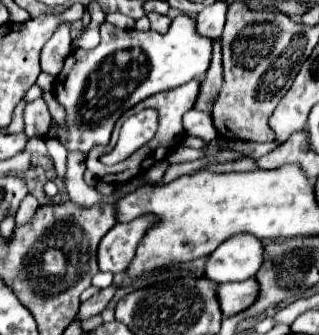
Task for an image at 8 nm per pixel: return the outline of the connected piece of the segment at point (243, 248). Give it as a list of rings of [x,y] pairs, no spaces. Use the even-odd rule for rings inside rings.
[[[235,234],[217,250],[213,250],[205,262],[205,278],[215,284],[243,282],[253,278],[263,262],[263,244],[253,234]]]

